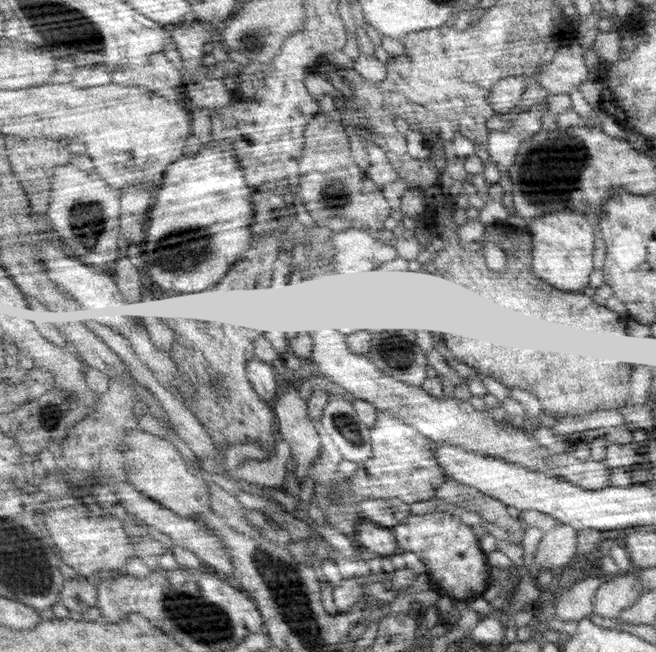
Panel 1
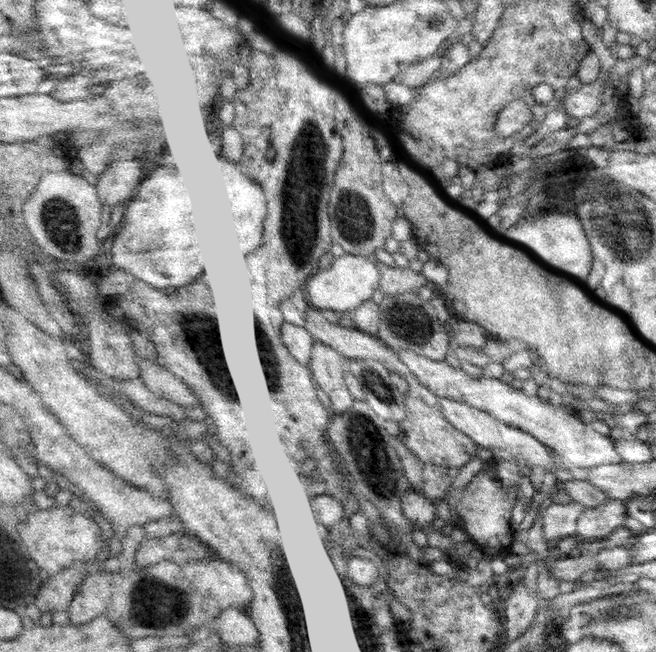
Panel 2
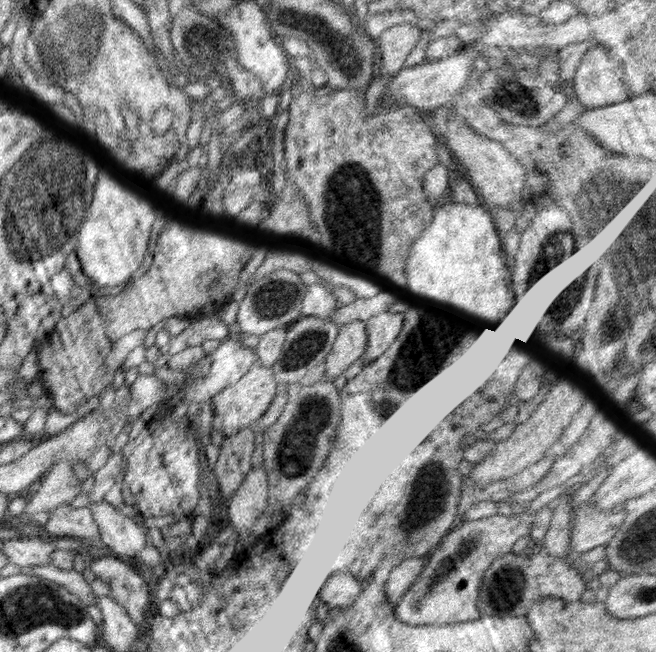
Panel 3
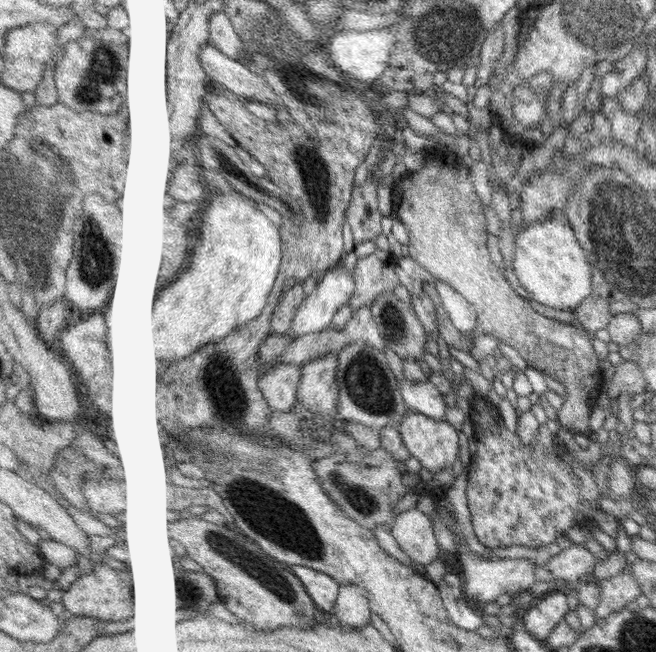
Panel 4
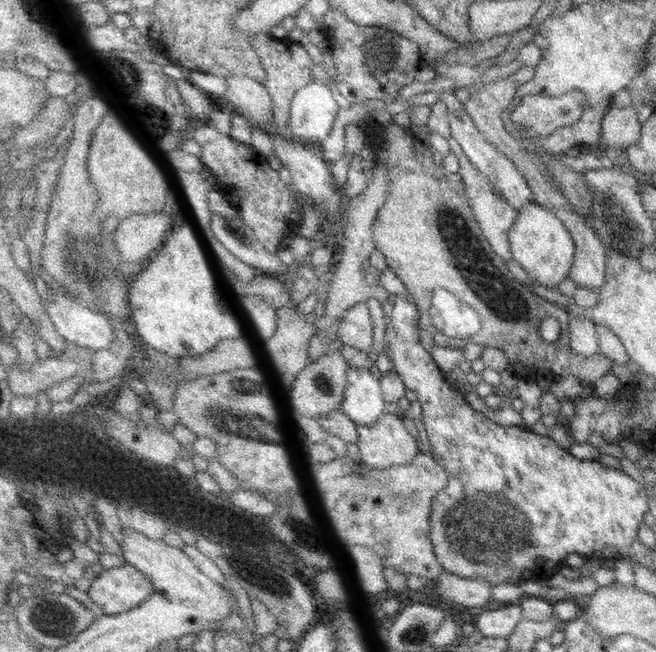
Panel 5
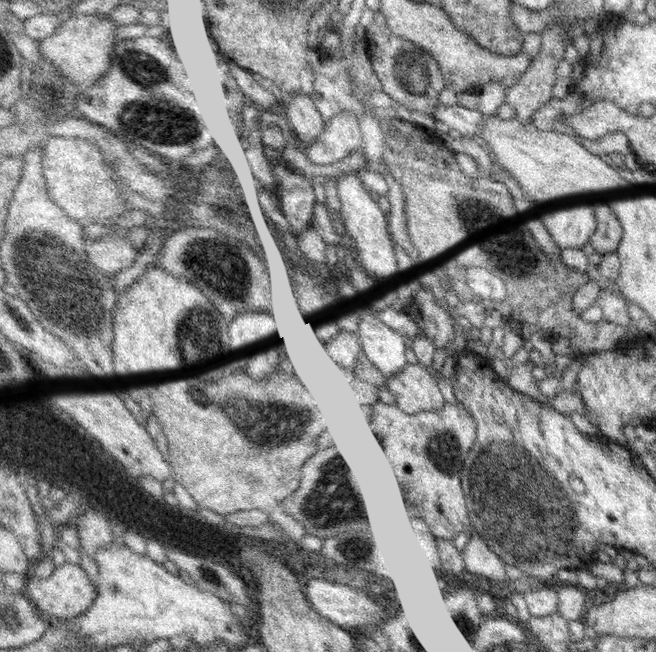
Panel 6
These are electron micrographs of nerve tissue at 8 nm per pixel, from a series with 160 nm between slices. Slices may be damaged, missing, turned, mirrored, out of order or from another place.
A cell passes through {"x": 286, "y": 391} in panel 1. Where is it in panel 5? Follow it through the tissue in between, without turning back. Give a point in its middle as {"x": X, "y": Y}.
{"x": 287, "y": 353}

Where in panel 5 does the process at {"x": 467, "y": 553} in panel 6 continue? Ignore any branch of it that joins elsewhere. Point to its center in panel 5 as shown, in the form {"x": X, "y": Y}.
{"x": 469, "y": 593}

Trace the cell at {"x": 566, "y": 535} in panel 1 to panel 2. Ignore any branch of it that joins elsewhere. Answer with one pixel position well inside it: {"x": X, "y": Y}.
{"x": 560, "y": 521}

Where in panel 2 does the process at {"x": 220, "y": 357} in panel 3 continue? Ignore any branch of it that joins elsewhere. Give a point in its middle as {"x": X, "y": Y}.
{"x": 488, "y": 432}

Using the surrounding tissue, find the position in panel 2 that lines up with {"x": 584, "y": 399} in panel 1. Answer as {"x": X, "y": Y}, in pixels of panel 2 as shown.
{"x": 604, "y": 379}

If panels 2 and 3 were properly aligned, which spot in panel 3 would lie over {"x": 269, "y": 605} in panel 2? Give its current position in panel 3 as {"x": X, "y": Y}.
{"x": 382, "y": 596}

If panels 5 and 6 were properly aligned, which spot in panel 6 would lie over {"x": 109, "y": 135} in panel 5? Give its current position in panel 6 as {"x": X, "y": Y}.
{"x": 54, "y": 166}

